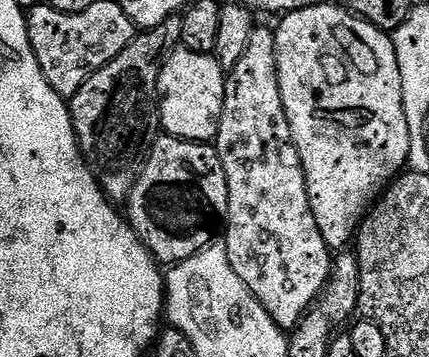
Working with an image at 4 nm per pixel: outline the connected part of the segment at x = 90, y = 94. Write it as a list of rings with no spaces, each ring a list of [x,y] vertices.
[[[180,17],[168,18],[150,30],[142,30],[99,72],[85,81],[79,92],[68,103],[69,112],[73,116],[73,131],[77,133],[77,142],[81,146],[81,157],[89,165],[98,184],[105,195],[114,203],[121,204],[128,199],[137,176],[149,157],[151,139],[159,130],[159,111],[157,108],[157,81],[161,75],[161,63],[165,61],[171,48],[176,47],[181,40]]]

